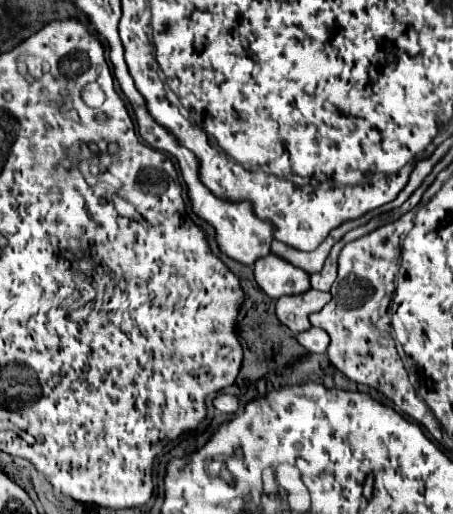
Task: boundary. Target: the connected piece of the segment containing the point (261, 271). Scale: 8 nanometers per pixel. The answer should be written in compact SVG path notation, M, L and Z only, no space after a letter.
M273 253L261 257L255 263L255 281L271 299L299 295L311 289L309 273Z

